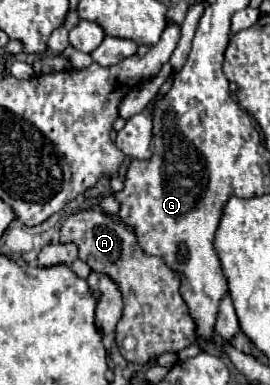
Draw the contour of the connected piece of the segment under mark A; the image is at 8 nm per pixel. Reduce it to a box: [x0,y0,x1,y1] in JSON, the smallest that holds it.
[60,209,196,365]

